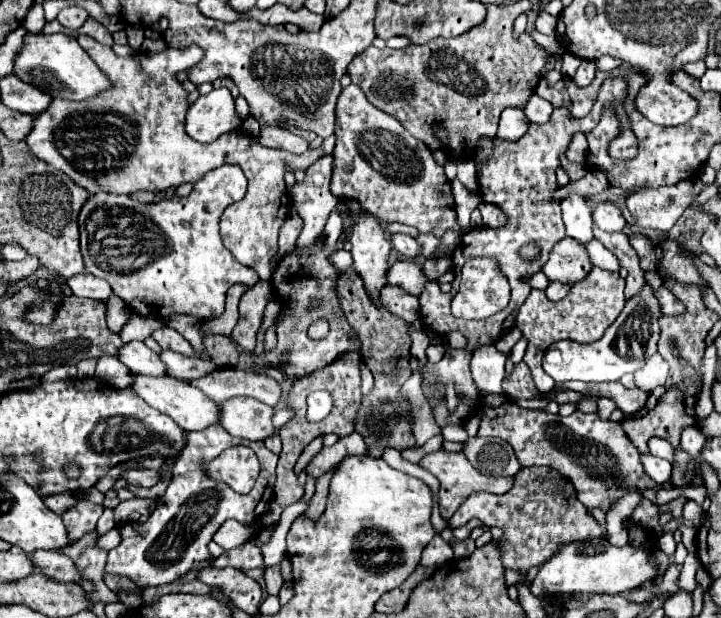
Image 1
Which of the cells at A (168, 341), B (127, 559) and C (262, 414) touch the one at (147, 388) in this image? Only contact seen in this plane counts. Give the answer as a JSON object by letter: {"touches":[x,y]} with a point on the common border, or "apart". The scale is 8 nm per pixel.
{"A":"apart","B":{"touches":[204,430]},"C":{"touches":[221,414]}}

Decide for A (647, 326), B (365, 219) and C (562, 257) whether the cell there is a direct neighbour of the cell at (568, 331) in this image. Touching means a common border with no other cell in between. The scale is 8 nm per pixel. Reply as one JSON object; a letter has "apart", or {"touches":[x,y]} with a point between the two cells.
{"A":{"touches":[575,341]},"B":"apart","C":{"touches":[583,278]}}

